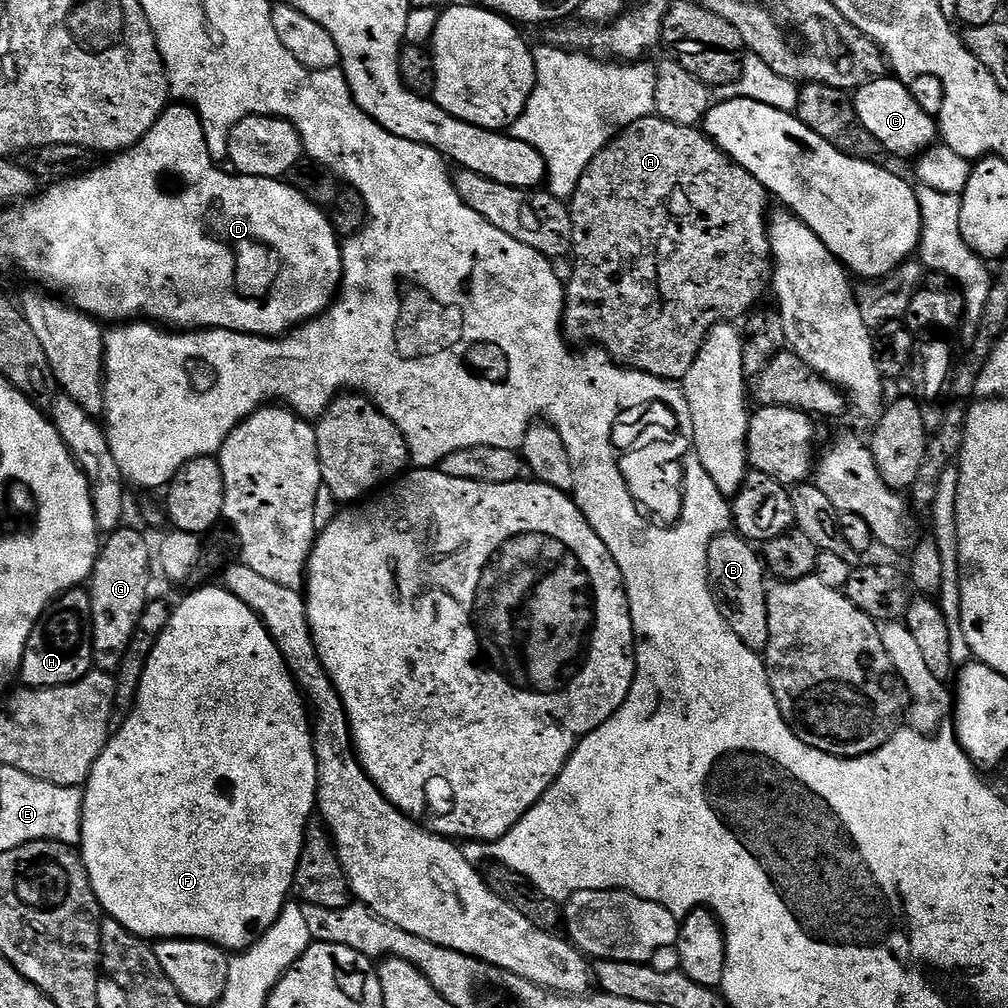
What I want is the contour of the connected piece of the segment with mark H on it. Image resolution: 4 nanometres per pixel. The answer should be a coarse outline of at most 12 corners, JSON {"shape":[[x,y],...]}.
{"shape":[[56,597],[32,628],[18,676],[66,686],[93,671],[90,598]]}

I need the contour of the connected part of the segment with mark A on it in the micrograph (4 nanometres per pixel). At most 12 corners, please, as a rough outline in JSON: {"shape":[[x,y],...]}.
{"shape":[[620,129],[570,201],[562,325],[683,381],[769,291],[769,193]]}

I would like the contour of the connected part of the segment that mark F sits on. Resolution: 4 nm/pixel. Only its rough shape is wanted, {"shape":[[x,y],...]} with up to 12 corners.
{"shape":[[222,586],[83,785],[101,909],[243,952],[316,808],[310,713]]}

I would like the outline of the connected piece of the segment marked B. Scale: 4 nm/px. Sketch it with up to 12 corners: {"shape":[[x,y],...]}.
{"shape":[[735,531],[710,542],[708,584],[752,652],[770,642],[761,553]]}

